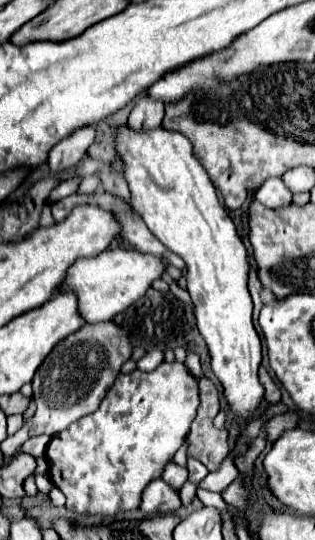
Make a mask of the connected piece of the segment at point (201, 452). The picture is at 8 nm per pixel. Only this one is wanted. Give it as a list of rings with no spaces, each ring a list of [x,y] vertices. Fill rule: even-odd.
[[[199,378],[199,410],[197,418],[191,424],[191,430],[187,434],[187,456],[199,458],[207,466],[207,470],[213,472],[221,466],[229,453],[229,432],[217,430],[213,420],[217,416],[217,404],[219,394],[215,384],[209,378]]]

